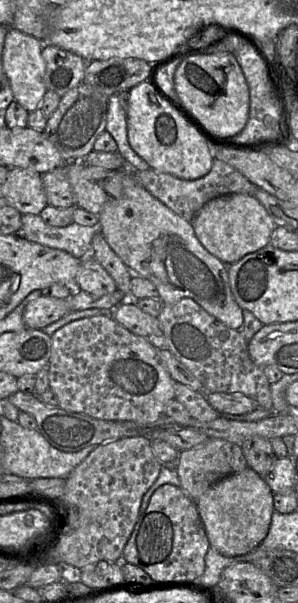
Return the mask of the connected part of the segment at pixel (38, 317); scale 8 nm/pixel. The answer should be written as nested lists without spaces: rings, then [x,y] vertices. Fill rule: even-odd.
[[[40,296],[26,305],[23,322],[26,329],[42,329],[71,312],[68,298]]]

